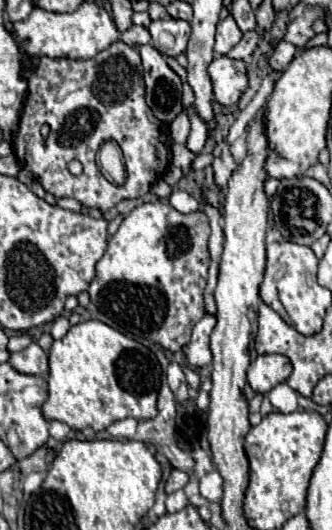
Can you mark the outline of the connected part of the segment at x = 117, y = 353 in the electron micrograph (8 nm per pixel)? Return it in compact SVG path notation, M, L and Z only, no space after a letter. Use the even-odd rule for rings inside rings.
M87 320L71 326L61 340L54 340L49 350L49 396L43 402L43 416L47 420L59 420L73 430L105 430L107 426L123 418L147 420L157 416L155 402L159 388L161 366L149 348L99 320Z

